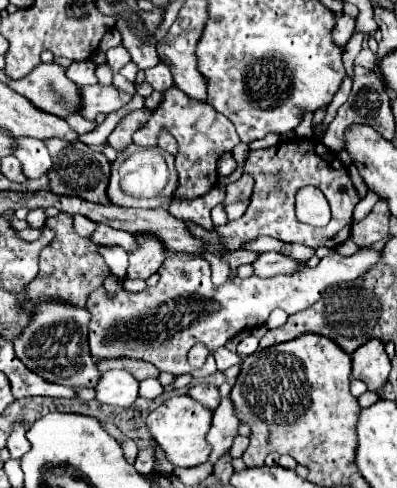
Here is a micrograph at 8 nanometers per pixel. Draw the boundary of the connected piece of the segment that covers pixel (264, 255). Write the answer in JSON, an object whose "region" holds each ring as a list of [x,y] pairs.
{"region":[[[261,252],[257,254],[257,260],[251,264],[255,274],[261,278],[269,278],[269,276],[277,276],[277,274],[291,274],[293,270],[299,268],[299,264],[283,254],[277,252]]]}

